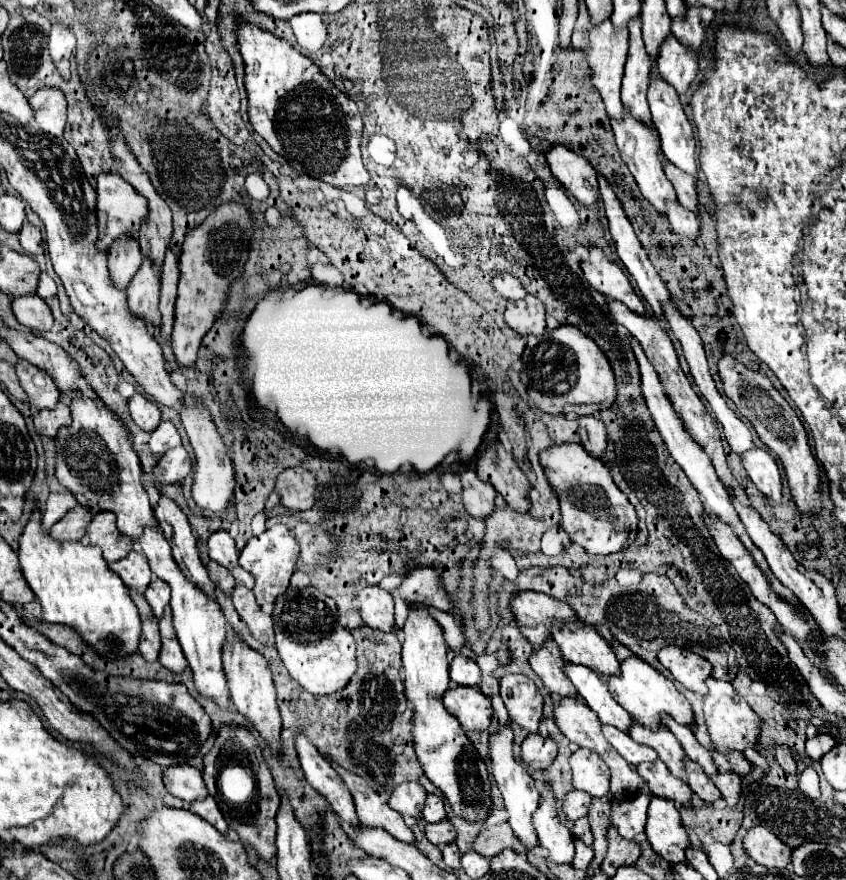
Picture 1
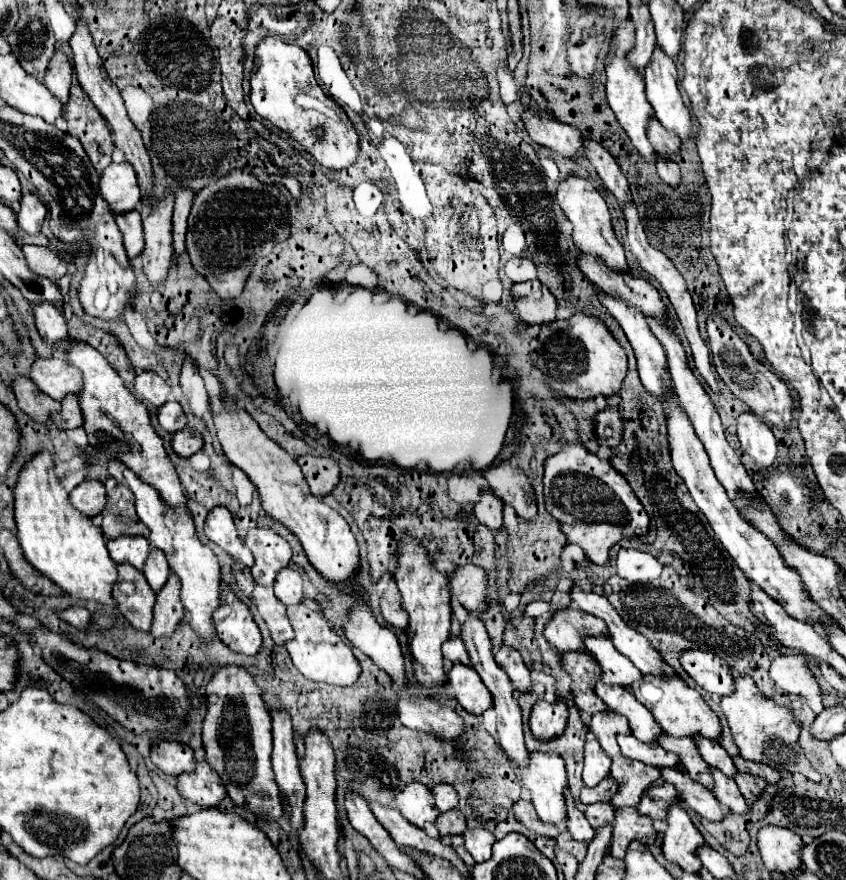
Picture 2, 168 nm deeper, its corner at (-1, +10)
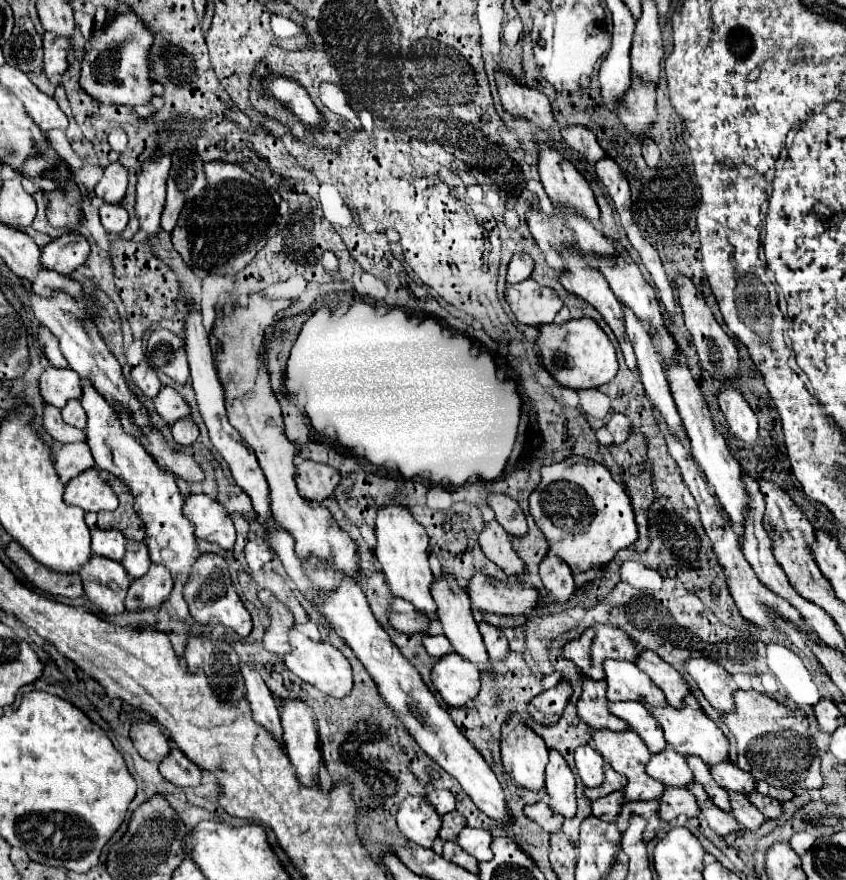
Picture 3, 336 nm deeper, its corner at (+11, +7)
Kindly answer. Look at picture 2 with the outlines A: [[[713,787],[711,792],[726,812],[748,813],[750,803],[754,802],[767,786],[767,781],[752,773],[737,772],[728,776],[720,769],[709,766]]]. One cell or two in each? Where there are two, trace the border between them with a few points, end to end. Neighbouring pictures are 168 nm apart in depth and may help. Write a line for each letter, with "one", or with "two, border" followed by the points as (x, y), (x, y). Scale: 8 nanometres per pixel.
A: two, border (731, 776), (737, 789), (749, 803)

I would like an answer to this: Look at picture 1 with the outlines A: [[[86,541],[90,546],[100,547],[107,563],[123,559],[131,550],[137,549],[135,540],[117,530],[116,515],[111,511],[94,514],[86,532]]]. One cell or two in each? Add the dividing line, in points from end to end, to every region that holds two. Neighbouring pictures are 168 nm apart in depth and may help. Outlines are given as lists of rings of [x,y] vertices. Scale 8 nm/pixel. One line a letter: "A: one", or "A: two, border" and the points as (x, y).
A: one

